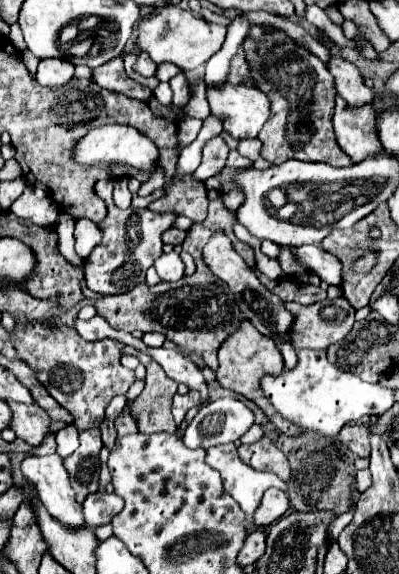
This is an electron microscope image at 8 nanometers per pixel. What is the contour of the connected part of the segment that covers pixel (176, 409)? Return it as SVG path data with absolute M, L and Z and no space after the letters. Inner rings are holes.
M189 390L187 394L175 394L173 396L173 416L175 416L177 426L183 422L187 410L197 406L197 404L199 404L199 392L197 390Z

